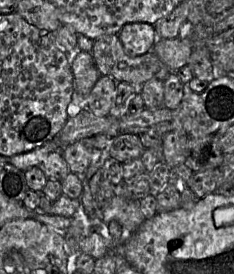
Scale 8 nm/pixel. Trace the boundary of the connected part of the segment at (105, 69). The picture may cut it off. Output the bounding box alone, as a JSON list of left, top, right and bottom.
[91,34,172,87]

